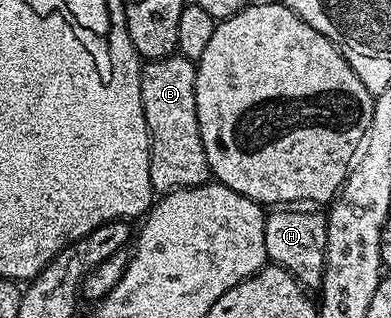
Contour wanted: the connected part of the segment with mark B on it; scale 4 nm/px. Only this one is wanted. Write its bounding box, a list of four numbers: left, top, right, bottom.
[140,55,210,195]

